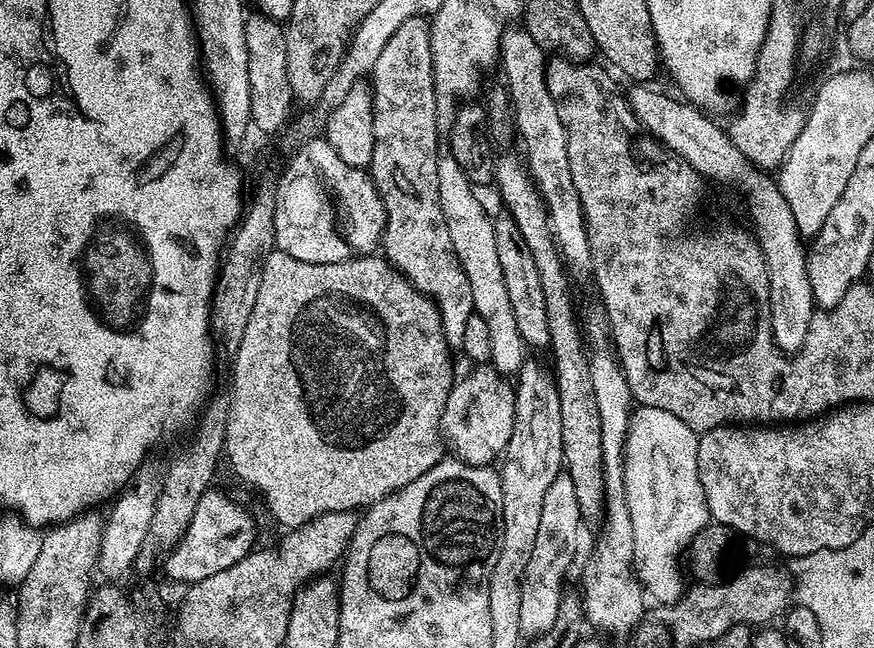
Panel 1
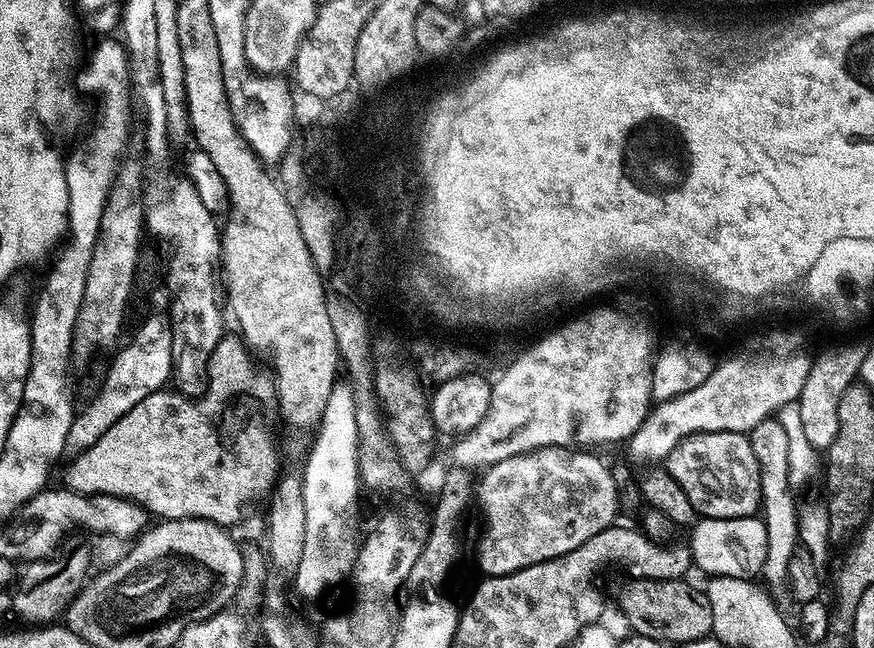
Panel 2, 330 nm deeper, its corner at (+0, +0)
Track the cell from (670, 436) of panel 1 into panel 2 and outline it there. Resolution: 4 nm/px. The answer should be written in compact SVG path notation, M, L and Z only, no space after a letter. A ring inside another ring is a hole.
M739 516L729 520L700 518L695 521L692 530L692 564L708 572L709 577L729 576L751 580L761 575L767 558L766 526L763 519L756 516Z

